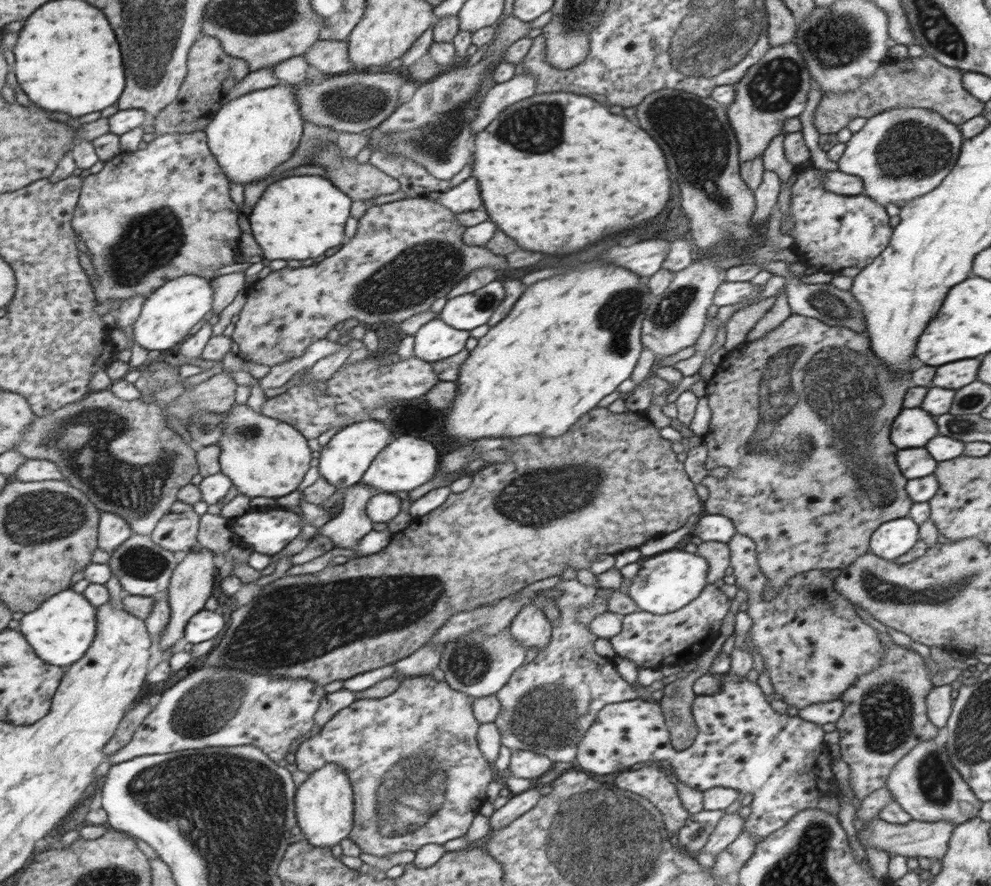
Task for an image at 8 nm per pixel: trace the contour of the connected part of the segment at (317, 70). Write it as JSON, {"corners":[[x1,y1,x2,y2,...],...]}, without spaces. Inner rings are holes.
{"corners":[[319,40,303,58,307,59,315,75,341,75,355,71,349,55,350,41]]}

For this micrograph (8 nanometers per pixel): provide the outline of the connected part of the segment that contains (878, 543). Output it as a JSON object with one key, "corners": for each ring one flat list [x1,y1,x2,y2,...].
{"corners":[[911,517,889,520,880,525,868,540,868,551,883,560,895,561,917,543,917,524]]}

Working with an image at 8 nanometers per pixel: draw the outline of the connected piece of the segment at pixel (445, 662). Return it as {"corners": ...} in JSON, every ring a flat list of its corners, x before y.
{"corners":[[509,627,489,636,476,628,443,646,439,656,438,668,444,674,444,681,453,689,456,689,457,692,468,693,474,699,481,698,495,694,509,680,511,673,523,663,526,652,524,646,512,638]]}

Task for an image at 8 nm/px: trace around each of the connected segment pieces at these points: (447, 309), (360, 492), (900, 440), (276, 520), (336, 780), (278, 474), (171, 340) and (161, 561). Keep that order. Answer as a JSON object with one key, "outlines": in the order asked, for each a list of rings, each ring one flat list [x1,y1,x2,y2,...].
{"outlines":[[[492,281,469,294,446,300,437,318,453,328,471,332,487,323,503,296,501,282]],[[356,484,344,489,343,504,335,517,320,528,323,537,328,537,335,547,355,550,361,538,372,531,372,521,367,516,367,502,372,498,367,485]],[[905,408,891,424,891,442,900,449,924,447,939,429,935,417,921,408]],[[271,508,249,510,232,521,235,532,253,552,273,556,287,548,301,532,301,518,295,512]],[[326,764,316,770,298,787,296,815,301,833,317,847,335,847,341,840,350,838,355,826,356,796,348,769,340,764]],[[246,403,236,405,228,413,224,422,224,435,219,442,222,446,220,456,222,472,231,478,238,492,249,498,266,496,267,498,276,499,287,496,287,494,291,494,293,490,297,490,301,486,301,482,305,480,307,470,311,468,313,452,307,444,307,439,308,437,292,424,267,416,261,411,260,413,254,412]],[[187,275,170,280,147,297,142,314,134,324,134,340,146,350,169,350,182,344,203,324,207,312,211,312,216,291,212,280]],[[133,534,119,549,110,554,108,562,122,587,123,594,151,597,169,590,172,574,178,566,175,552,155,544,151,535]]]}

